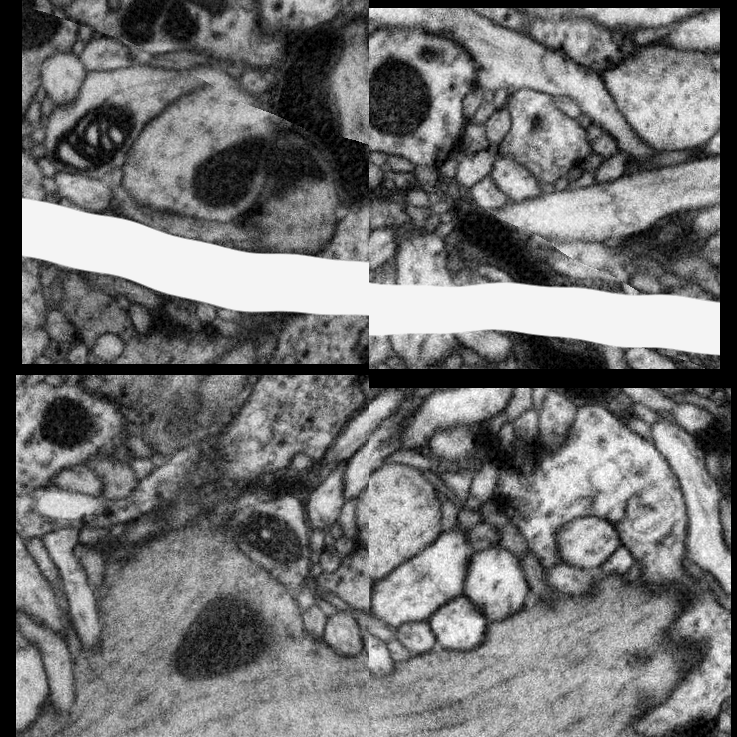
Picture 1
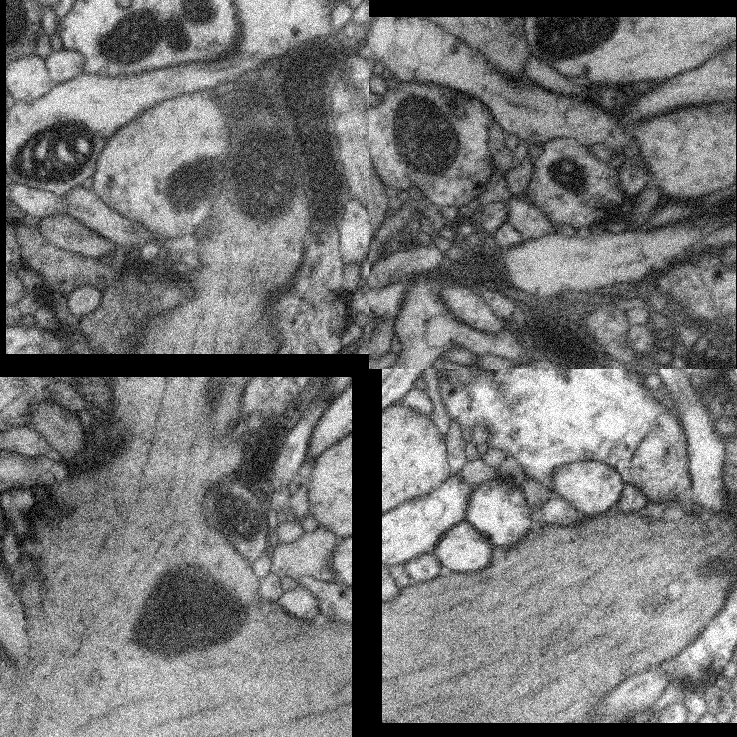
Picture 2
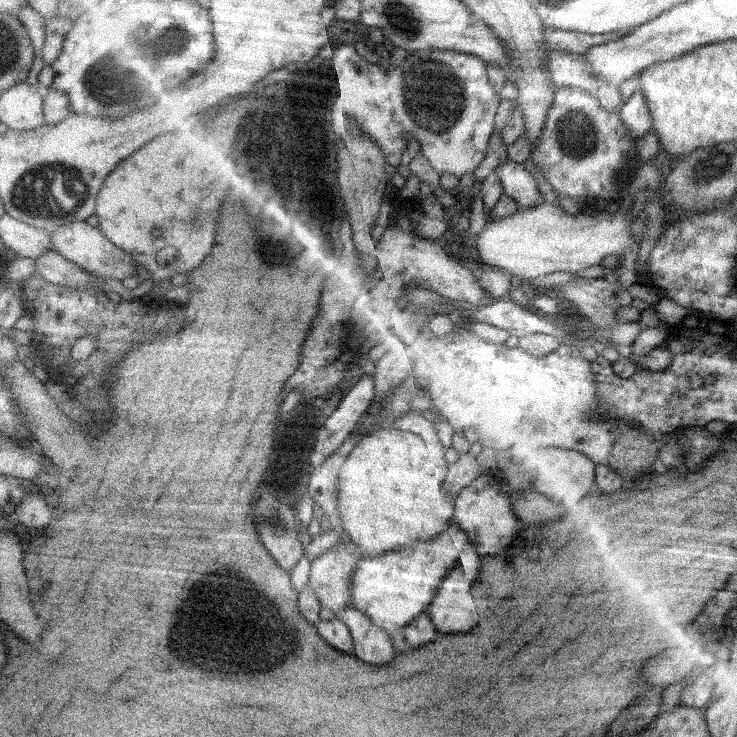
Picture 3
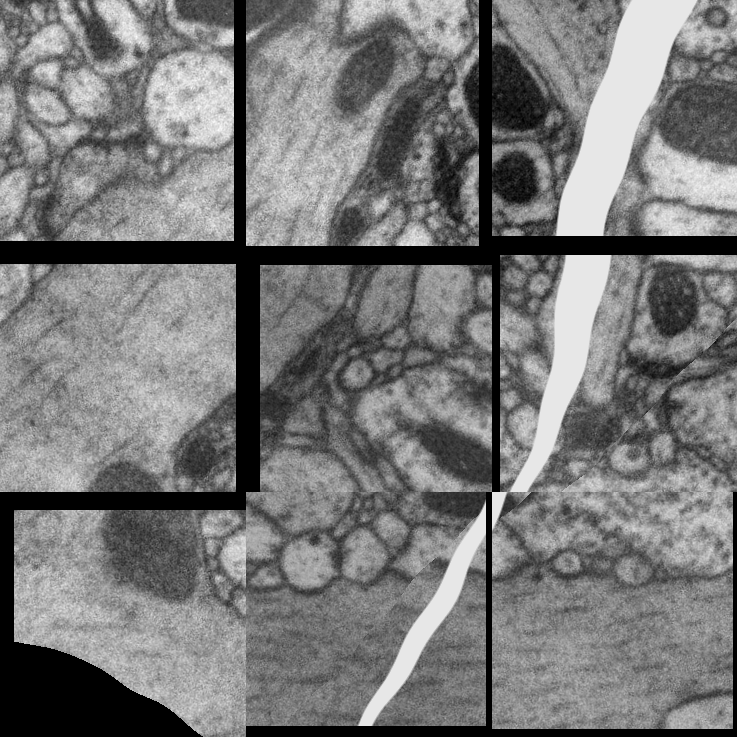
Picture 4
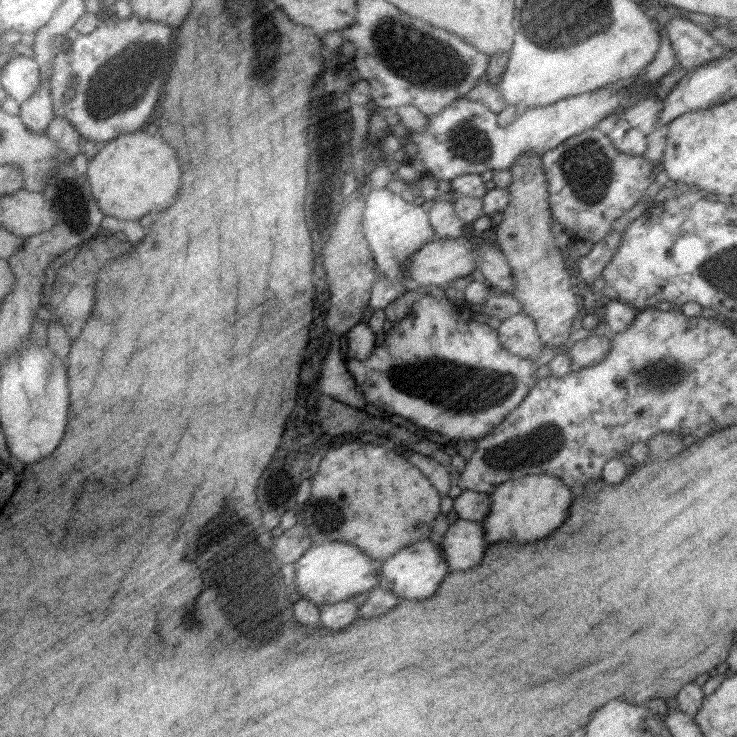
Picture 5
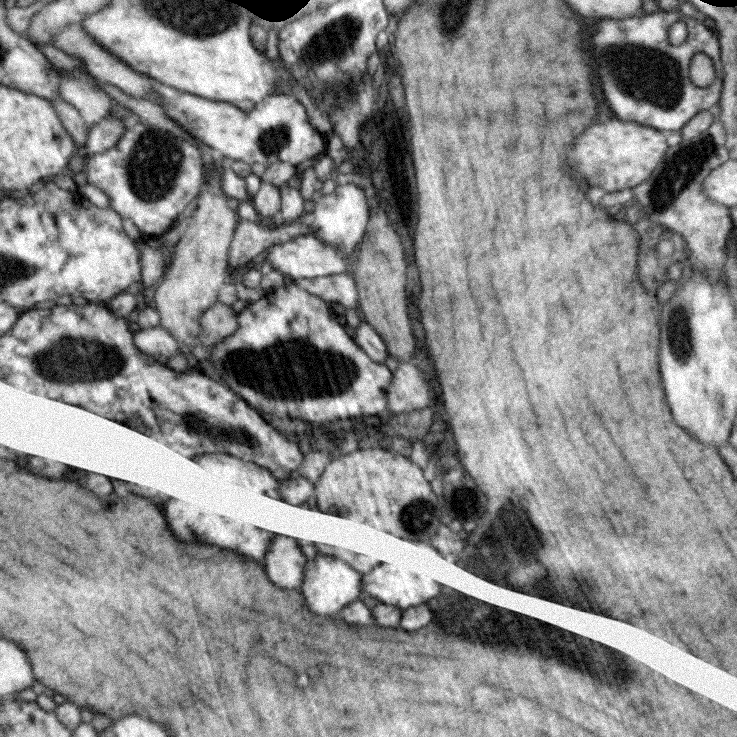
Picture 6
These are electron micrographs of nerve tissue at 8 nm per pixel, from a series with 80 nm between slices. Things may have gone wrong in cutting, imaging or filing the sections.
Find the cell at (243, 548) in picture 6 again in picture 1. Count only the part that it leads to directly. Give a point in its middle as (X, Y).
(589, 542)

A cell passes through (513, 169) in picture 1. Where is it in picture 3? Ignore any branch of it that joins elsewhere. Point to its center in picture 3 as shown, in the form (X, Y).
(515, 181)

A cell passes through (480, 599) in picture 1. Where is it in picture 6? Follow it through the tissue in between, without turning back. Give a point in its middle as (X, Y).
(284, 563)

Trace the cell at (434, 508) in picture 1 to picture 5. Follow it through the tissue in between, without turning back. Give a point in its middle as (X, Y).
(370, 495)

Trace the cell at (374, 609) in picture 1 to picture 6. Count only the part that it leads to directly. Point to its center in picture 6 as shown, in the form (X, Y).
(401, 582)

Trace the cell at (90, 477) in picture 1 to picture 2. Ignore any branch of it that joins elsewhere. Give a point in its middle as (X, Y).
(24, 440)

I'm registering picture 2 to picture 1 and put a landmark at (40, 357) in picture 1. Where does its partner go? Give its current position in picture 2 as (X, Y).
(15, 310)

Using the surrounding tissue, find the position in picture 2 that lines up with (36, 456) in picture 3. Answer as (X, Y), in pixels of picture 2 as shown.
(17, 431)

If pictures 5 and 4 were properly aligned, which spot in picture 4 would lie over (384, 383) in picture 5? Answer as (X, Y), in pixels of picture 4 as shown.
(368, 412)

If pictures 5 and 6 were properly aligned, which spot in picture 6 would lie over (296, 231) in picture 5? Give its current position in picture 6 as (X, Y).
(431, 236)

